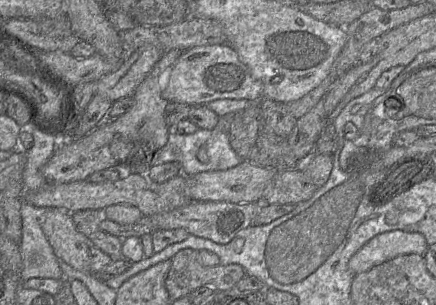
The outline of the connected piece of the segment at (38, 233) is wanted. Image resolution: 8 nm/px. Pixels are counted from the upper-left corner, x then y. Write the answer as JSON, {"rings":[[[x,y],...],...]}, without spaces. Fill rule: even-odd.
{"rings":[[[21,200],[22,237],[19,243],[22,257],[21,284],[31,278],[57,280],[64,278],[59,260],[43,231],[48,209],[35,207]]]}

